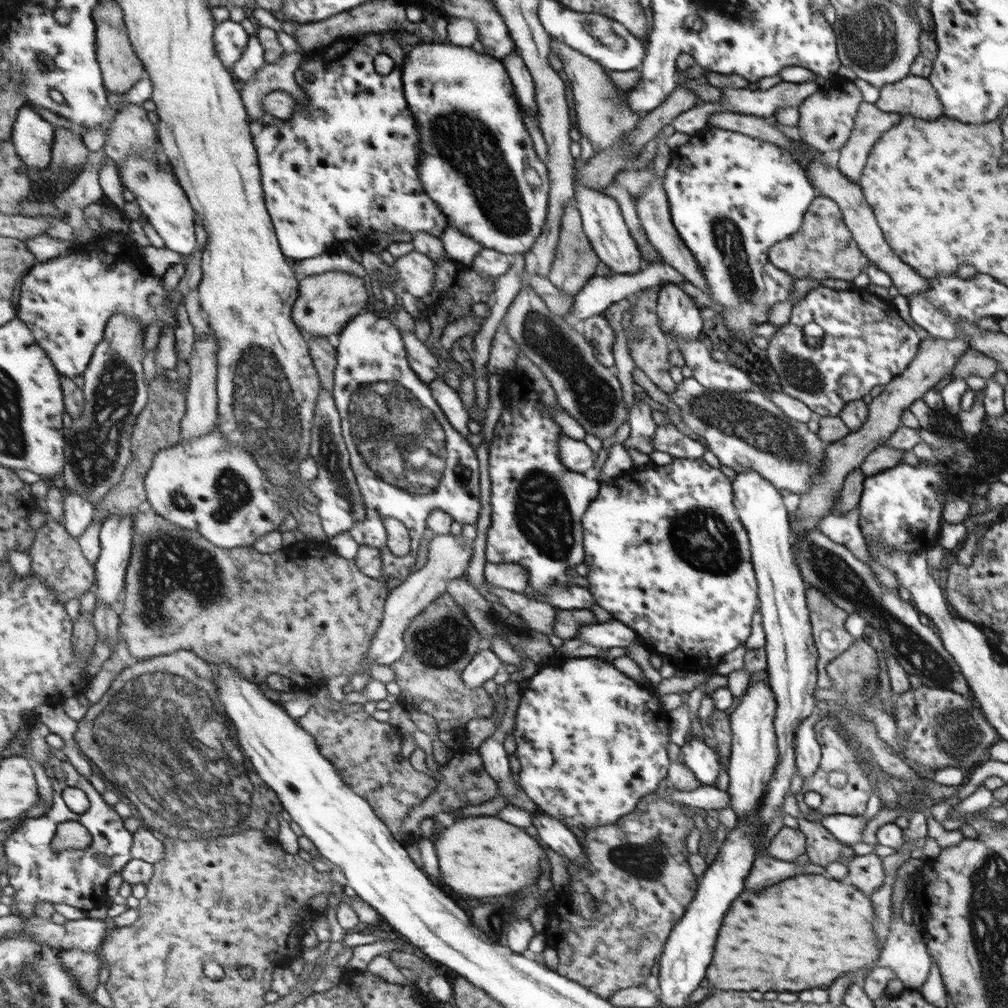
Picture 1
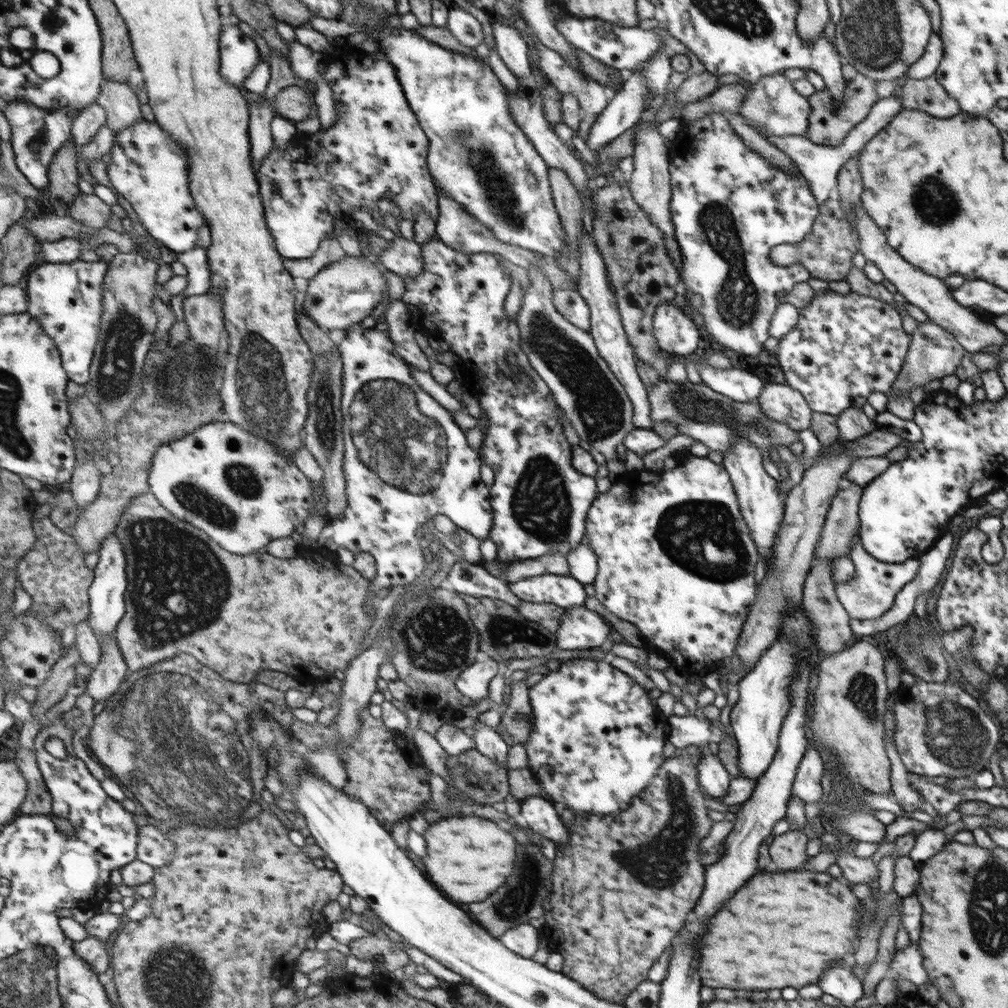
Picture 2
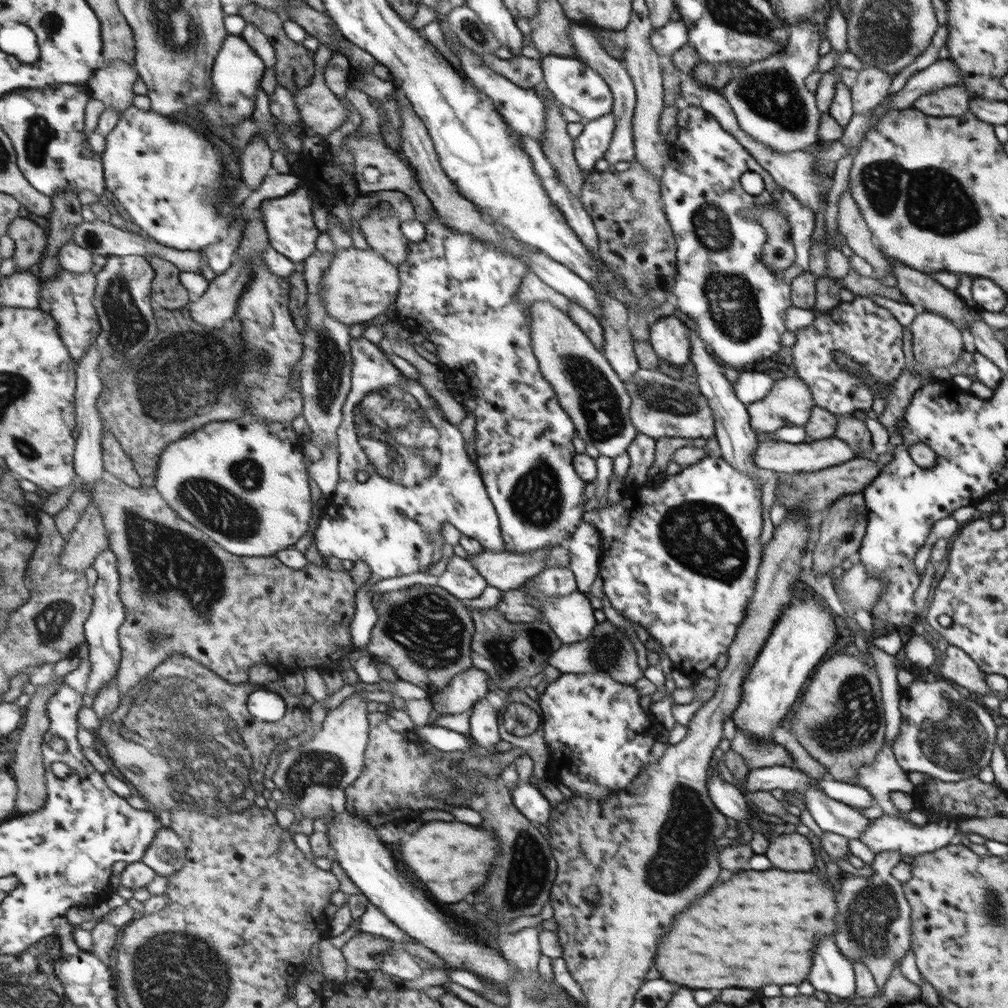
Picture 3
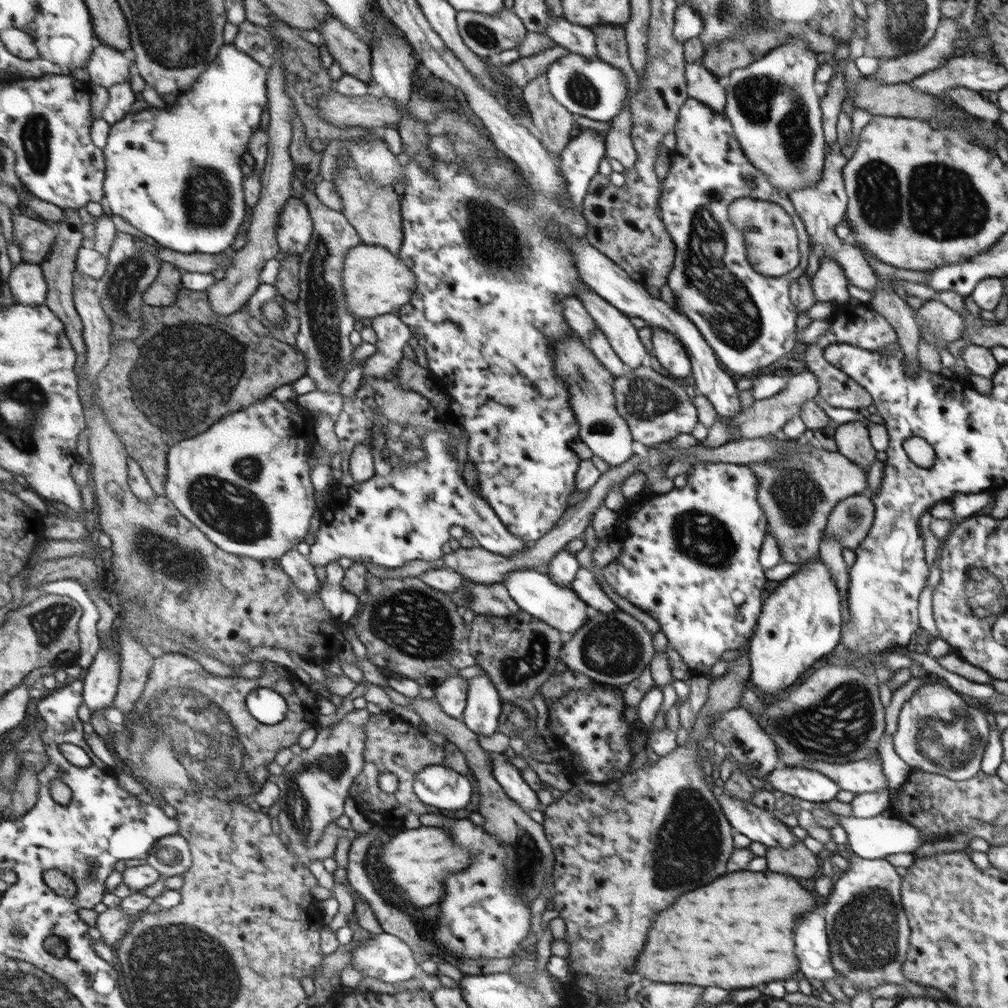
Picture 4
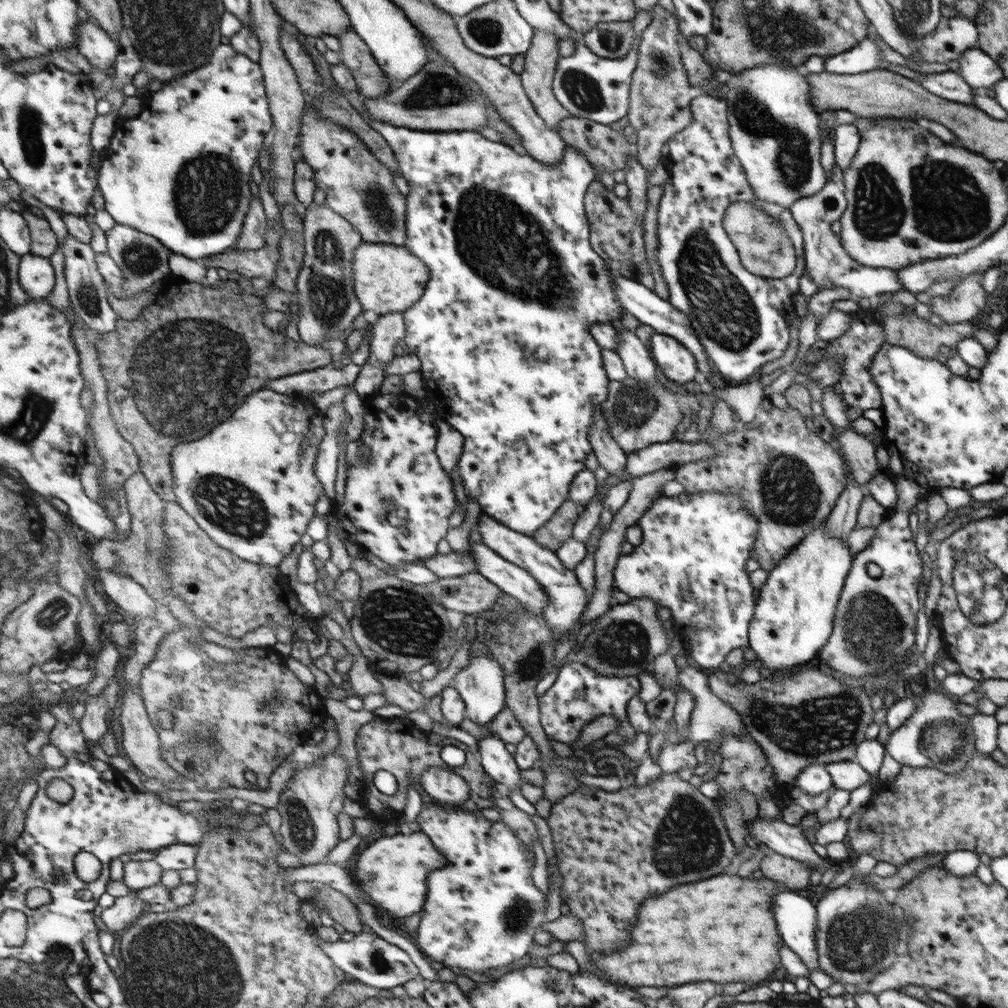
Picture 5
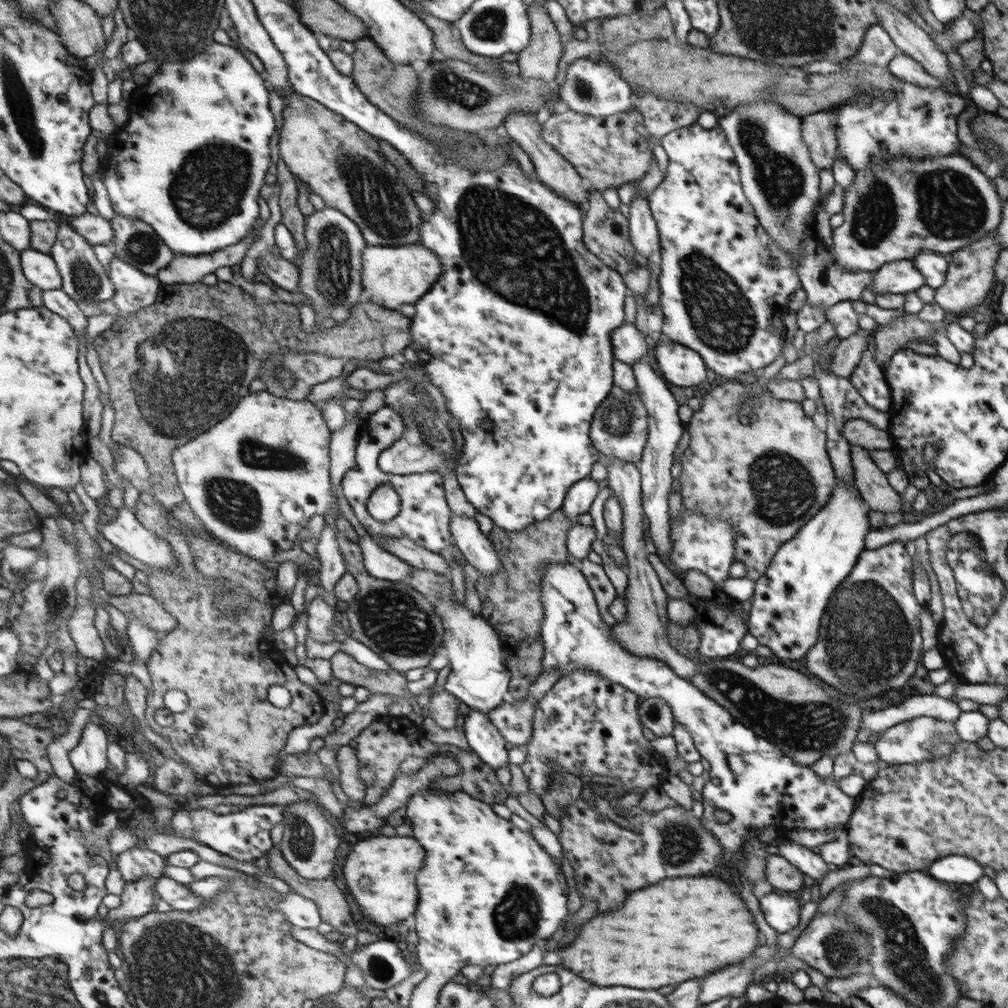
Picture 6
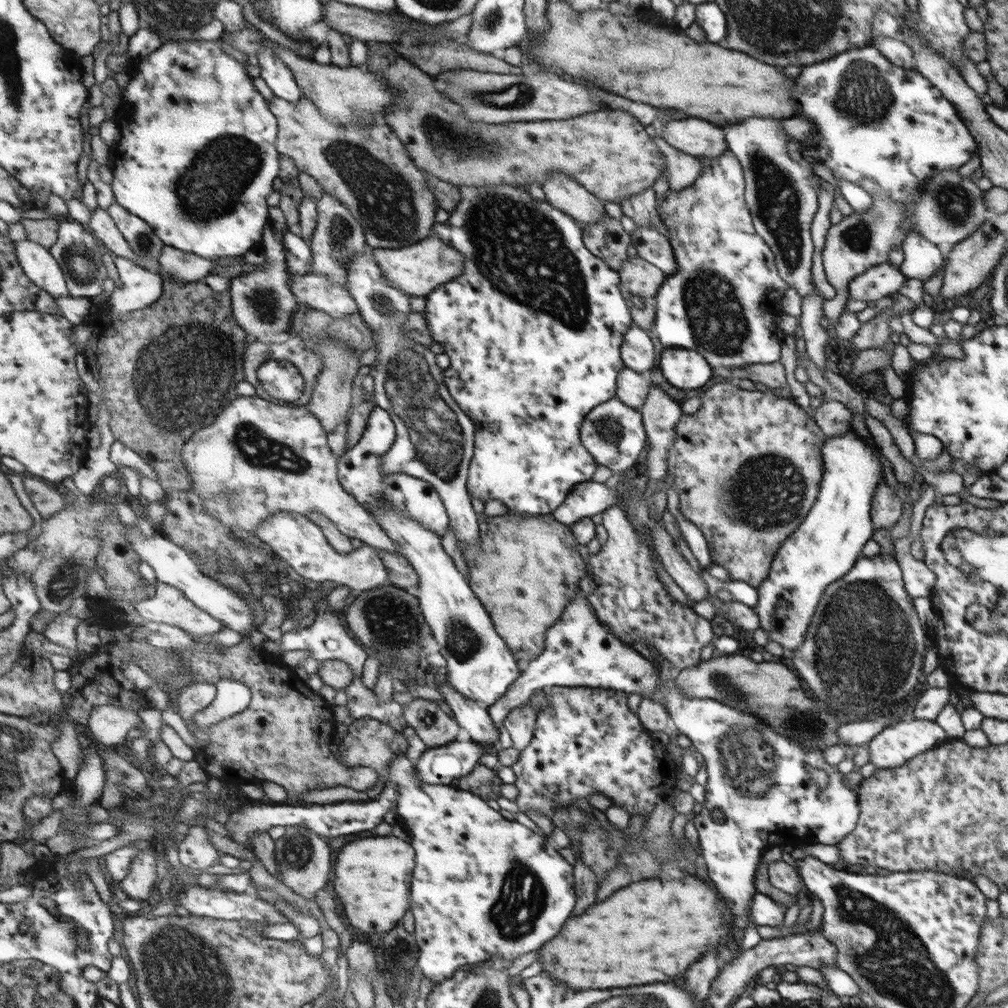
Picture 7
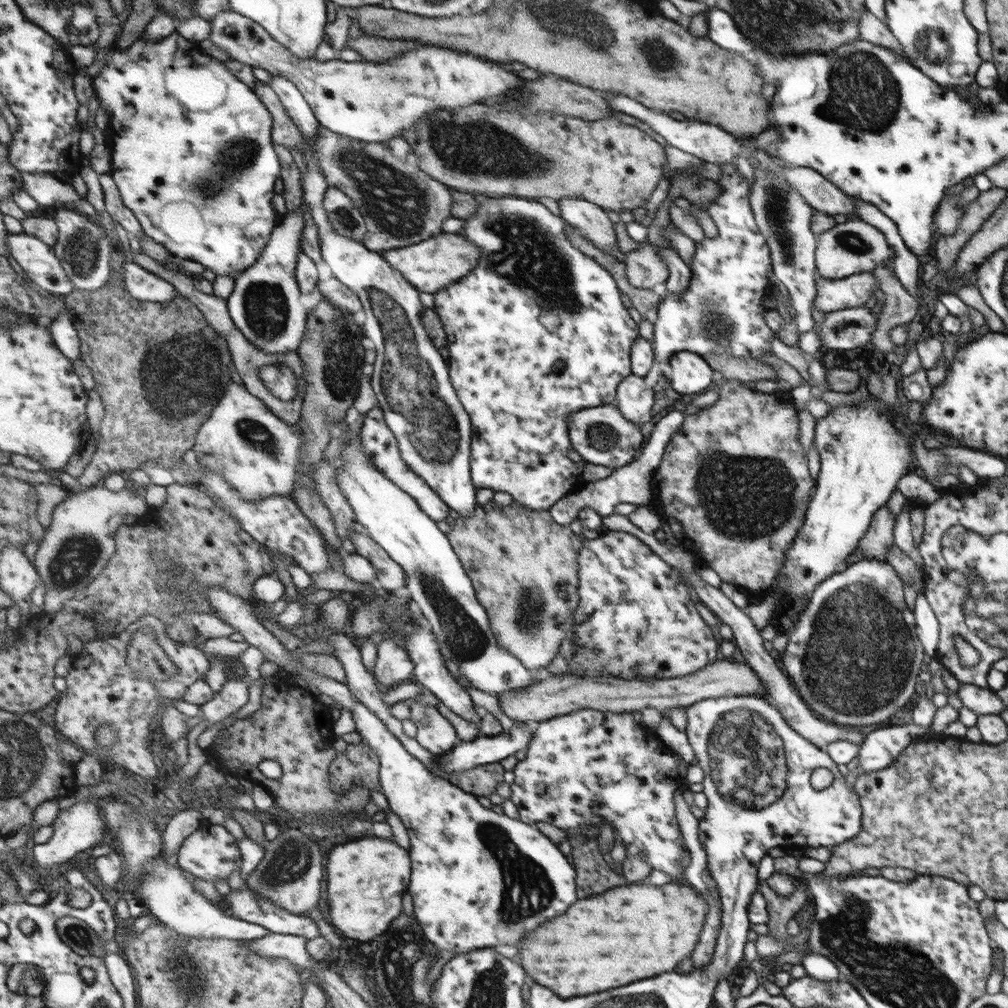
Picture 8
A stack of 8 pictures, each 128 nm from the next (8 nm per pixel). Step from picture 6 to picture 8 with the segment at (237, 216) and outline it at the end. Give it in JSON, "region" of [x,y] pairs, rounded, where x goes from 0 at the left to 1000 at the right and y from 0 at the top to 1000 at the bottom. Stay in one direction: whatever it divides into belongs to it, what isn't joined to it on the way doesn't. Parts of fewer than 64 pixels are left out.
{"region":[[[178,32],[163,41],[135,41],[131,47],[113,47],[104,58],[104,66],[92,77],[93,89],[100,103],[109,112],[109,123],[105,131],[111,147],[111,173],[121,189],[124,201],[138,214],[144,232],[165,244],[169,251],[183,258],[199,261],[208,274],[231,275],[238,277],[246,268],[252,267],[258,255],[265,248],[274,226],[279,224],[281,215],[278,204],[274,204],[274,183],[281,175],[281,161],[273,141],[273,117],[265,102],[246,83],[228,71],[224,62],[203,53],[198,42],[187,41]]]}

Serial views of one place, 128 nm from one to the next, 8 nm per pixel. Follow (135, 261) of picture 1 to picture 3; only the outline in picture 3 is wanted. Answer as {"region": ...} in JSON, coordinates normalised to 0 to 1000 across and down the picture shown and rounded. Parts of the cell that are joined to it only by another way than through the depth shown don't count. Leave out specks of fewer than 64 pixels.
{"region":[[[65,269],[54,277],[46,279],[43,277],[42,302],[40,306],[50,309],[56,318],[60,320],[60,331],[63,332],[66,343],[76,362],[83,356],[87,345],[93,337],[97,338],[102,324],[99,317],[98,309],[95,306],[94,296],[97,286],[97,276],[95,270],[86,272],[76,272]]]}

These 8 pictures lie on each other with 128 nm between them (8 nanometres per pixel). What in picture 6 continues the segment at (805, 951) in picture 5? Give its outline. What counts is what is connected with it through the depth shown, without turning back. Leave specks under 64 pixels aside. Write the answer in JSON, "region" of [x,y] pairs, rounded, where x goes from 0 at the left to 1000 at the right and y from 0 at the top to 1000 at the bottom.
{"region":[[[764,885],[754,891],[754,903],[760,915],[772,926],[782,925],[792,919],[795,901],[793,893],[784,891],[780,885],[776,889]]]}

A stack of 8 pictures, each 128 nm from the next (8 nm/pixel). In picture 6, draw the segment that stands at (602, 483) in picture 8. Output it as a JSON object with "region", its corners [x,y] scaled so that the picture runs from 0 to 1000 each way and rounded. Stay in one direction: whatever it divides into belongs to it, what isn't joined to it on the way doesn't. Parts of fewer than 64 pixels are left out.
{"region":[[[585,472],[577,475],[577,477],[571,478],[563,487],[563,494],[558,502],[560,510],[569,518],[575,510],[584,508],[587,498],[589,498],[589,494],[595,486],[594,478]]]}

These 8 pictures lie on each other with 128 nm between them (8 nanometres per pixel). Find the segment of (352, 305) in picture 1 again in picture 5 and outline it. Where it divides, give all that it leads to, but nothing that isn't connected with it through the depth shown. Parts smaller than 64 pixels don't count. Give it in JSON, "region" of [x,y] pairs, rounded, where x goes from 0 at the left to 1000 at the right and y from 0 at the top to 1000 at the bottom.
{"region":[[[361,240],[352,251],[351,259],[352,290],[356,296],[360,308],[369,308],[374,313],[385,312],[386,310],[402,310],[420,294],[421,286],[428,278],[428,266],[415,255],[399,244],[385,243],[380,241]]]}

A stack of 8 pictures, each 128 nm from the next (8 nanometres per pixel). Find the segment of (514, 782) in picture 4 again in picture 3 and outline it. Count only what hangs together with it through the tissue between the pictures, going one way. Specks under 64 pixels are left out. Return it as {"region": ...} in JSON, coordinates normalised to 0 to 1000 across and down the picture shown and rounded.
{"region":[[[515,775],[515,778],[508,784],[507,792],[514,804],[529,816],[537,816],[543,819],[547,812],[548,800],[536,787],[532,780],[521,779]]]}

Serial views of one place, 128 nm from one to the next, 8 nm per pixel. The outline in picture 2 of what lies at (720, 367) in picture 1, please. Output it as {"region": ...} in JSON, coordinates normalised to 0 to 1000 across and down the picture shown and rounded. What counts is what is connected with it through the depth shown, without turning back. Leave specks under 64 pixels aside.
{"region":[[[694,356],[691,361],[696,379],[712,391],[726,395],[732,401],[751,397],[758,385],[758,377],[750,371],[732,365],[716,366],[706,363],[702,357]]]}

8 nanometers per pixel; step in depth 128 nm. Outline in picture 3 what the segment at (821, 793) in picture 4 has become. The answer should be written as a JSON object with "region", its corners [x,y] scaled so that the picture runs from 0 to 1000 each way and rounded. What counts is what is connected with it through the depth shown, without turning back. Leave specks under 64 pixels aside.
{"region":[[[764,760],[762,762],[748,762],[743,764],[737,780],[740,784],[750,786],[752,784],[777,784],[782,786],[800,784],[802,778],[812,778],[812,782],[821,790],[836,796],[841,800],[853,800],[855,802],[870,797],[869,792],[845,777],[831,776],[824,771],[808,773],[788,760]]]}

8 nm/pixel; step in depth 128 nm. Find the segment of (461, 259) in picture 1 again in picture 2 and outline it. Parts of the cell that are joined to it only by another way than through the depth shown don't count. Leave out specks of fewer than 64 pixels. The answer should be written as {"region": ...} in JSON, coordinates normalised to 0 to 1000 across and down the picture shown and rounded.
{"region":[[[432,186],[433,195],[436,204],[436,214],[434,215],[434,224],[432,230],[434,234],[439,238],[440,241],[447,244],[449,248],[456,249],[458,251],[488,251],[496,252],[500,254],[502,259],[505,259],[508,263],[520,266],[522,268],[535,263],[535,268],[544,276],[549,288],[573,288],[573,283],[566,278],[565,274],[563,274],[562,270],[559,270],[553,261],[548,256],[536,255],[536,251],[529,250],[528,248],[521,248],[516,244],[507,244],[501,242],[491,236],[487,229],[475,218],[470,217],[459,204],[458,201],[452,200],[448,196],[445,196],[437,186]]]}

